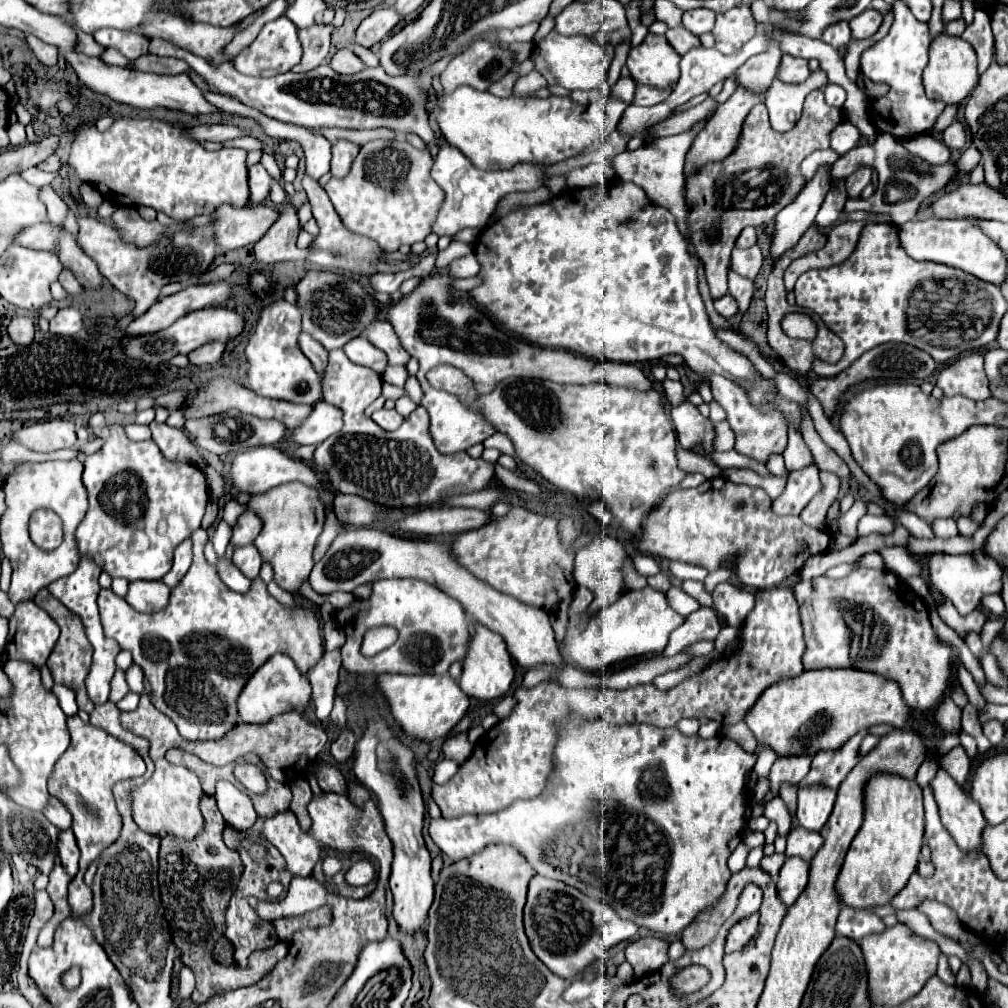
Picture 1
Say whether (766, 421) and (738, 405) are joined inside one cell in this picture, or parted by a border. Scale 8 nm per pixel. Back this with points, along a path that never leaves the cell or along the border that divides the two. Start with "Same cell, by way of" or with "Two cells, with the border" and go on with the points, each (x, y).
Same cell, by way of (752, 415)

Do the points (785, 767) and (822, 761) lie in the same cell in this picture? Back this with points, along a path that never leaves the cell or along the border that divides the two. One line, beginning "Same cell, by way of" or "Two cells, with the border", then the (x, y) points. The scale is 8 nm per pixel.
Two cells, with the border (798, 785), (799, 782), (801, 780), (804, 780), (805, 776), (807, 776), (807, 774), (809, 773), (812, 764), (812, 758)

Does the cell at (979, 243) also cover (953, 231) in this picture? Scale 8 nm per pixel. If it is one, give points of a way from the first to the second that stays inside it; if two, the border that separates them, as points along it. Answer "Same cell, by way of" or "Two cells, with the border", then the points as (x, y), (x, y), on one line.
Same cell, by way of (964, 243)

